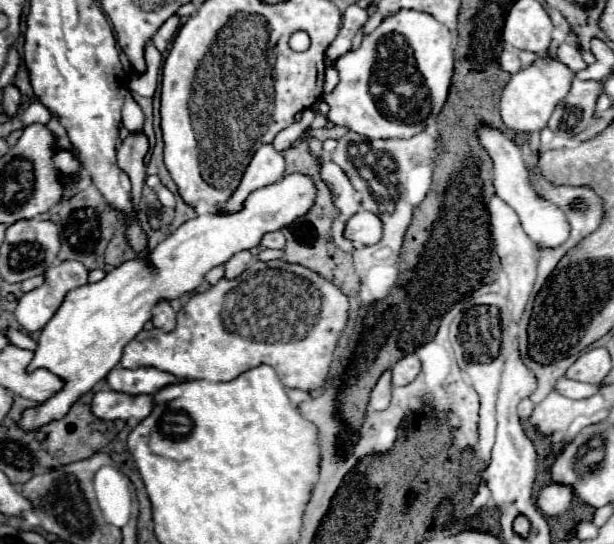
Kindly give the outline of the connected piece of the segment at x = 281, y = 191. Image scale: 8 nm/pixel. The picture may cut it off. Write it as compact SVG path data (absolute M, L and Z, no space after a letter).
M285 175L277 183L251 193L243 203L243 209L235 213L223 213L219 209L197 215L161 241L147 259L129 259L111 269L101 281L69 291L53 319L43 327L35 357L29 365L29 371L37 367L53 371L65 381L65 387L41 407L27 409L23 413L21 427L37 429L43 423L61 419L69 411L71 403L105 379L105 375L119 363L123 347L151 319L151 307L155 307L159 299L173 301L195 291L209 269L225 265L239 251L257 247L265 233L279 231L291 225L297 217L303 217L313 207L315 197L317 187L309 175Z

